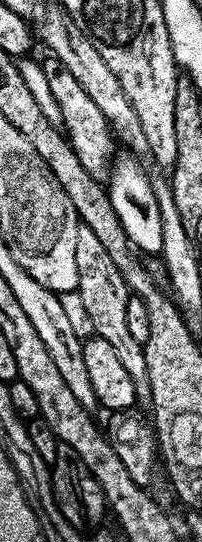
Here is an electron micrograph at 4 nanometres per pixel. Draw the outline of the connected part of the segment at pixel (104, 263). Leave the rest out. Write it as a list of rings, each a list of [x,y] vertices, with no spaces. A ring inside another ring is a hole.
[[[83,223],[79,224],[76,235],[76,271],[78,272],[76,291],[84,301],[84,308],[88,311],[89,318],[95,324],[95,334],[108,339],[108,344],[116,350],[120,363],[124,363],[128,375],[132,375],[138,401],[149,402],[149,377],[143,342],[132,339],[132,334],[128,331],[128,303],[132,296],[130,288],[125,285],[124,277],[120,275],[116,264],[112,263],[107,248],[99,242],[95,232],[90,231]]]

